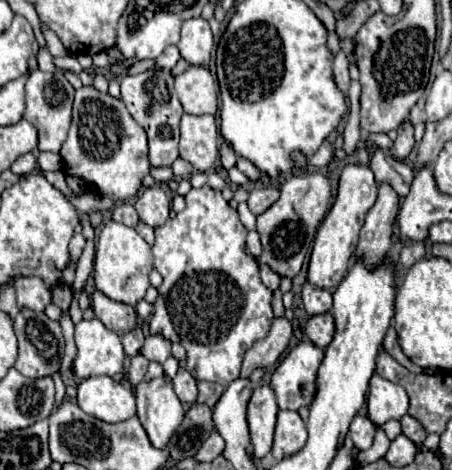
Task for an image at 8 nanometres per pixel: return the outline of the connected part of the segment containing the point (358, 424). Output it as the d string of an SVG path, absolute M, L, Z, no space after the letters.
M357 414L349 426L349 434L351 434L355 448L367 450L367 448L371 448L373 438L375 438L375 424L369 420L369 416Z

